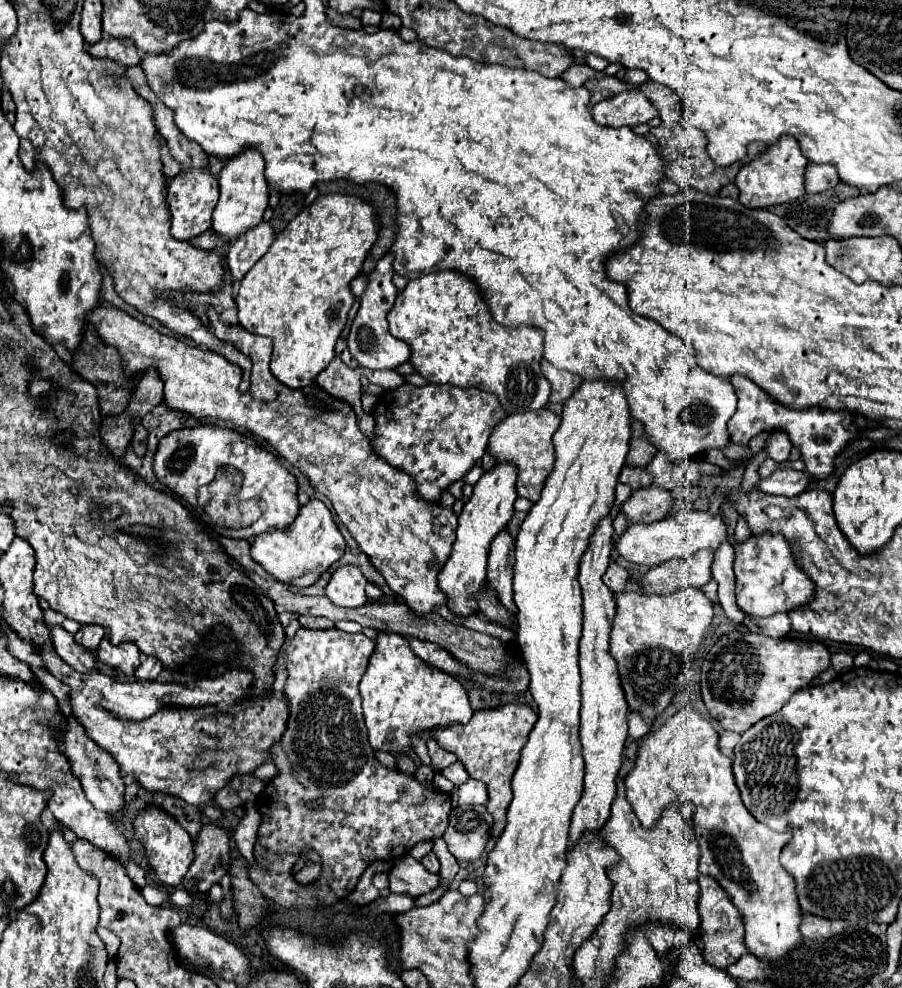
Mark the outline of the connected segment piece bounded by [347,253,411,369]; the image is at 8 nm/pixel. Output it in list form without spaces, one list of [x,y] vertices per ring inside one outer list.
[[[387,253],[383,259],[379,259],[375,269],[367,275],[367,289],[363,291],[363,295],[359,299],[359,311],[351,323],[347,347],[349,347],[351,355],[357,359],[357,363],[367,369],[393,369],[393,367],[409,361],[411,351],[409,351],[407,343],[403,343],[401,339],[395,339],[387,329],[385,317],[397,297],[397,287],[393,285],[391,277],[393,277],[391,253]]]

